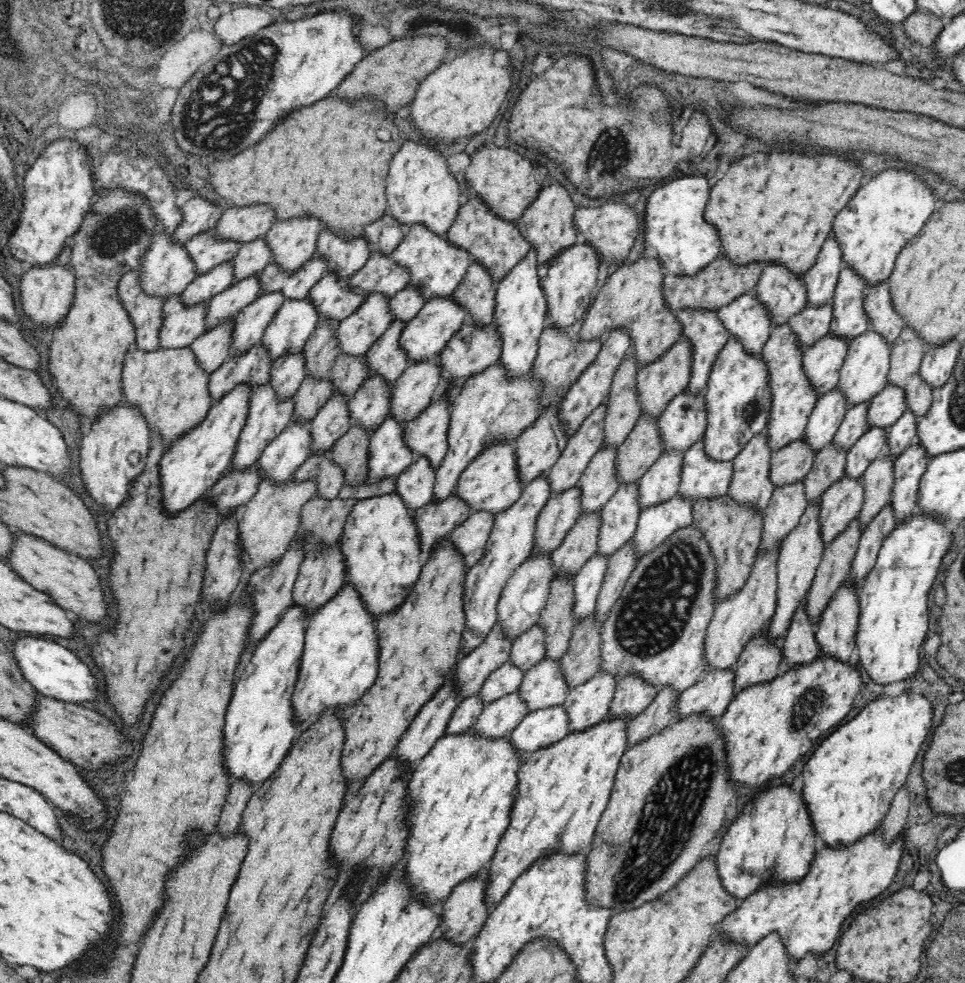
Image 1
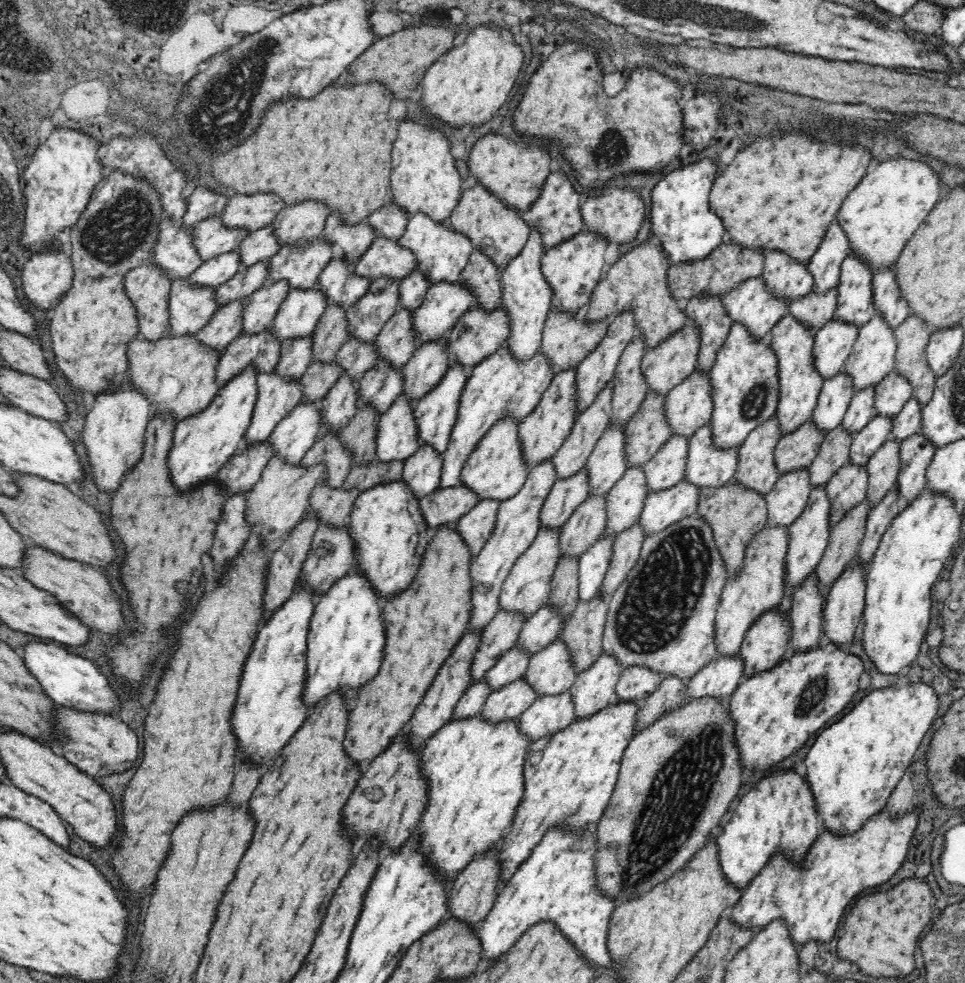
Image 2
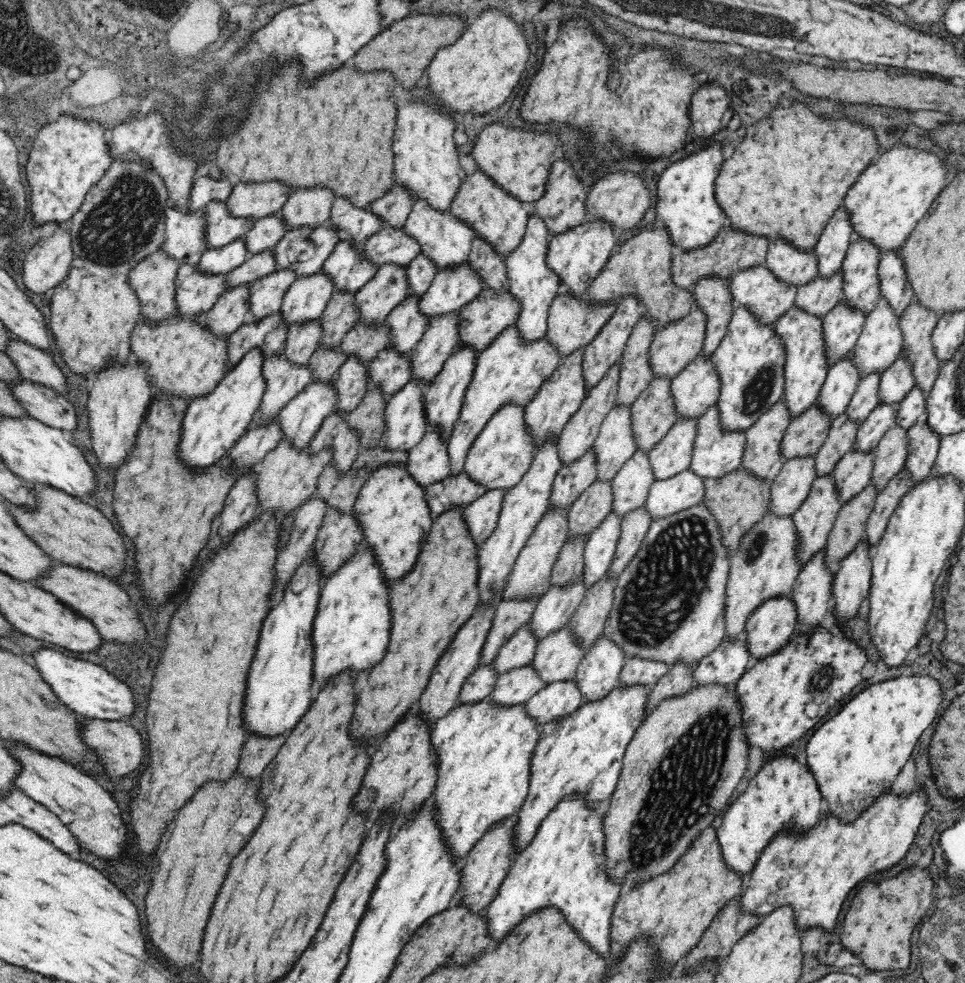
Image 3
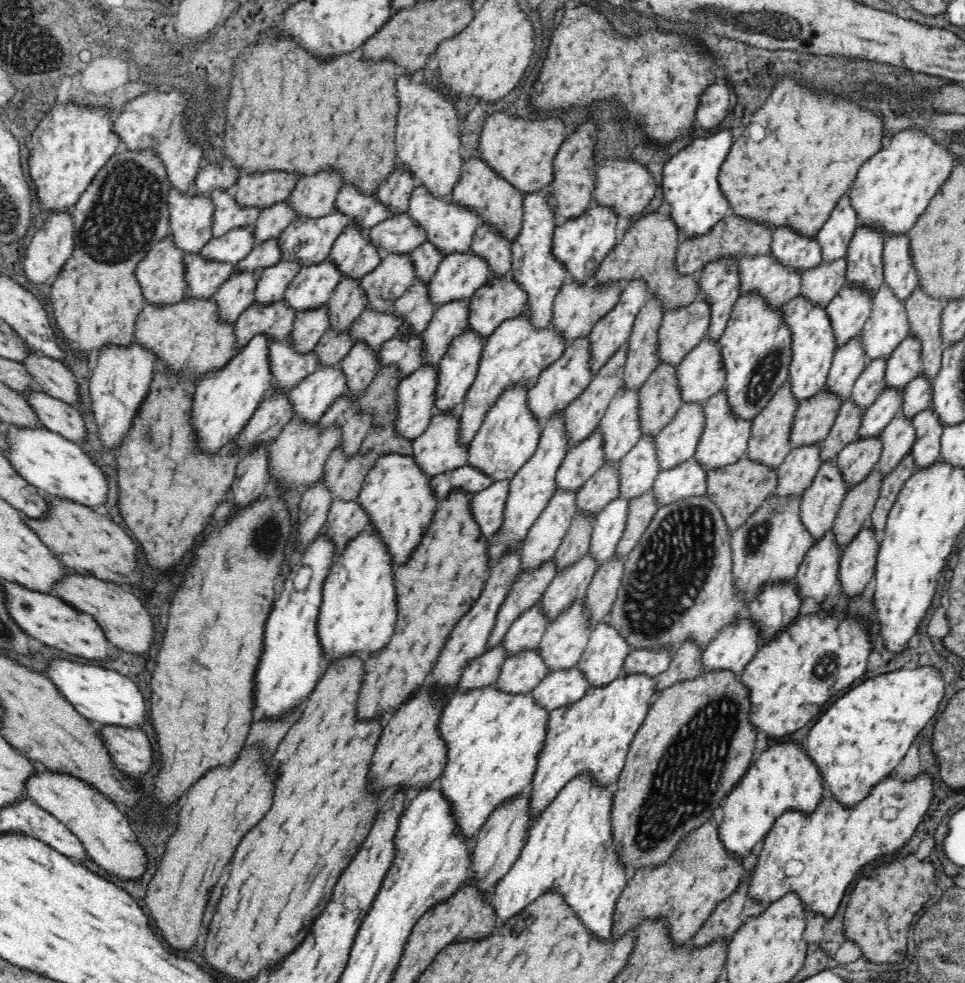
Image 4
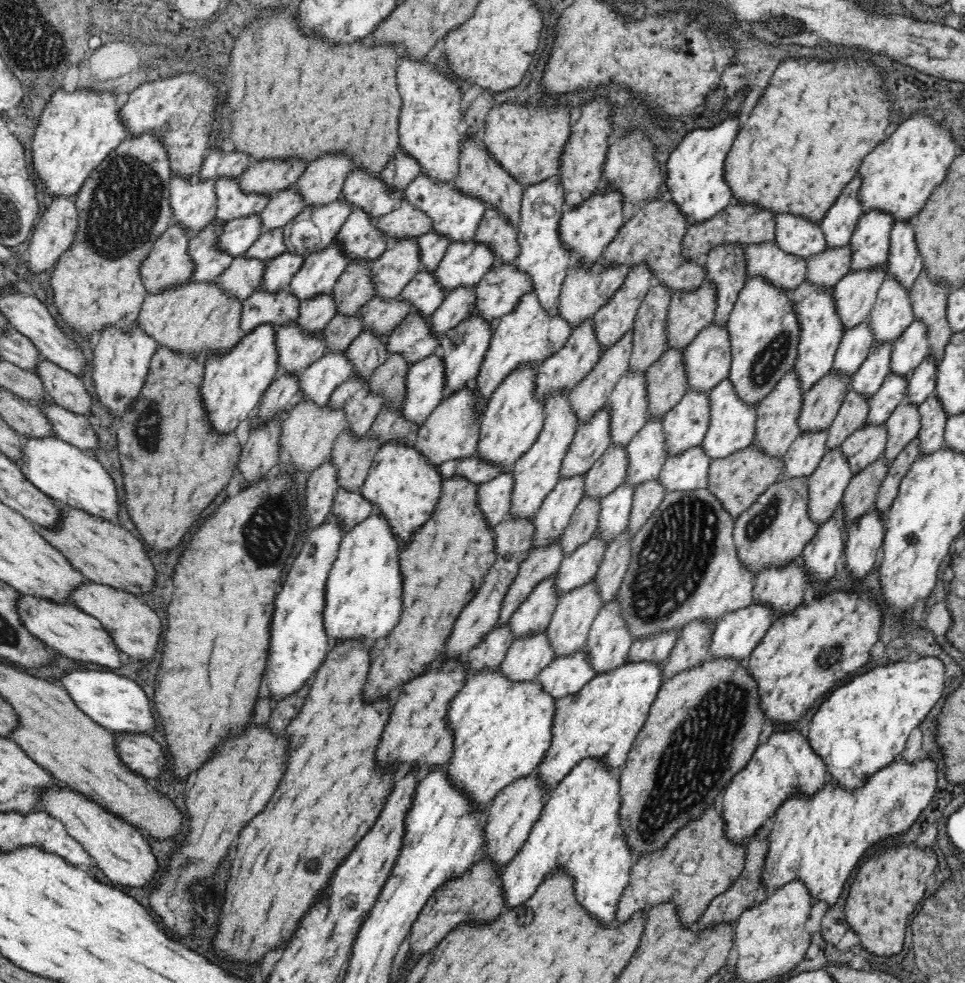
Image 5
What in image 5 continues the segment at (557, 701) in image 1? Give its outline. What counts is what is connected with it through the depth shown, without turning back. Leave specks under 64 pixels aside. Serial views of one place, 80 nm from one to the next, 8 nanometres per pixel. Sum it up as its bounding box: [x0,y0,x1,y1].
[545,580,600,661]

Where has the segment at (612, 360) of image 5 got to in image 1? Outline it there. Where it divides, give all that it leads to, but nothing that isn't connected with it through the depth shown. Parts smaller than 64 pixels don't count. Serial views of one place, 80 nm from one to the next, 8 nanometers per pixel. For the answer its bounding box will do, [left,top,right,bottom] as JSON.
[548,402,605,496]

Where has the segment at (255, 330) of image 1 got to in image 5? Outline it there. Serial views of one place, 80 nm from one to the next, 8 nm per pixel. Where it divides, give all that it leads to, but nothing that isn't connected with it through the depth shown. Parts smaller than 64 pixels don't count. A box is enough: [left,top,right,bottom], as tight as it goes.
[260,253,304,294]

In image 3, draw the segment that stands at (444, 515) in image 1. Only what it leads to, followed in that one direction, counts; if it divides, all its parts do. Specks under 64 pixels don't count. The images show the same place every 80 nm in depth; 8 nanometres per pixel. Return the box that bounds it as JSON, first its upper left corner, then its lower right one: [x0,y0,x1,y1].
[424,470,486,520]

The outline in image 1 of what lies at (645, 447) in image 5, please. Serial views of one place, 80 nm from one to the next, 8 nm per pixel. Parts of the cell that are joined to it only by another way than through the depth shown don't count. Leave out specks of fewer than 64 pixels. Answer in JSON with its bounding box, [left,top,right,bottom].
[596,483,641,560]

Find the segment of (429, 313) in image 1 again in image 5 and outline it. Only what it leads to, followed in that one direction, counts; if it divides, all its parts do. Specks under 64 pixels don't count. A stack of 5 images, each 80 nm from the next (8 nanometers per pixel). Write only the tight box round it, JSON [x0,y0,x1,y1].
[433,243,494,294]

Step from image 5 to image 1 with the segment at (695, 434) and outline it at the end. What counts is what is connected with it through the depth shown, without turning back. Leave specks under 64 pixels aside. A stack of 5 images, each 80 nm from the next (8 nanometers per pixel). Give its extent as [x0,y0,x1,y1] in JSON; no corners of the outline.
[638,451,682,513]

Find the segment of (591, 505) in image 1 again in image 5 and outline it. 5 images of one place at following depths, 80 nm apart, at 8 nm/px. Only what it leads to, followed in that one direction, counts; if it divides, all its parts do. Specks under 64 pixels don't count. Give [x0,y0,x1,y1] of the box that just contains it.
[609,372,647,447]

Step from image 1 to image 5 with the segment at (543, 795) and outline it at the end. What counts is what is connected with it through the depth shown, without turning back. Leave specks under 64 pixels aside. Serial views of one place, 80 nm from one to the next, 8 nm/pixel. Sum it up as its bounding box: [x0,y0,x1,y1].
[536,663,662,796]

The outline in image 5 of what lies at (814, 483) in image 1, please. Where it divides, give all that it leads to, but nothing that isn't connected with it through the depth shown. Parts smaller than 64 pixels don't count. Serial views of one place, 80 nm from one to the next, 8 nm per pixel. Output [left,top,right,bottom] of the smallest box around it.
[826,390,869,452]

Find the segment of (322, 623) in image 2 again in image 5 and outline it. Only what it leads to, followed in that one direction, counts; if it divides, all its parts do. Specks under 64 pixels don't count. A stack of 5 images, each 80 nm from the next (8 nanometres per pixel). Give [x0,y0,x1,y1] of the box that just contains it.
[322,512,402,650]

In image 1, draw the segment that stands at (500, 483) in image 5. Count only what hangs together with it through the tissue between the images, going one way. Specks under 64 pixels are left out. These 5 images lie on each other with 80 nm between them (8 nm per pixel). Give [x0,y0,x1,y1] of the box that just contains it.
[449,512,495,574]

